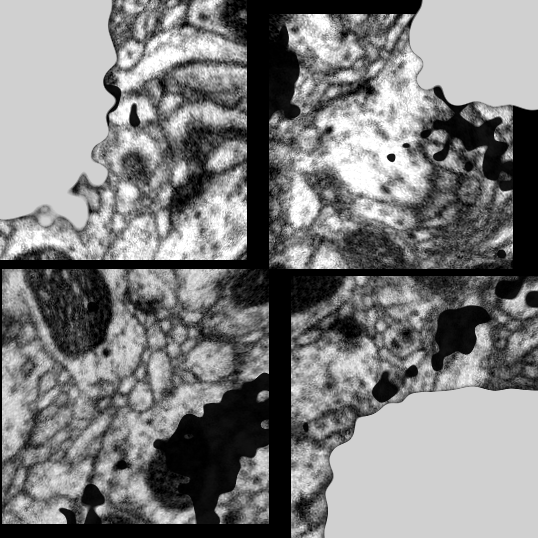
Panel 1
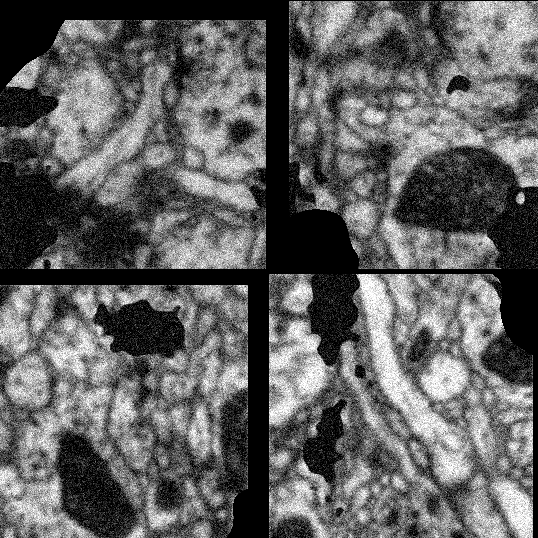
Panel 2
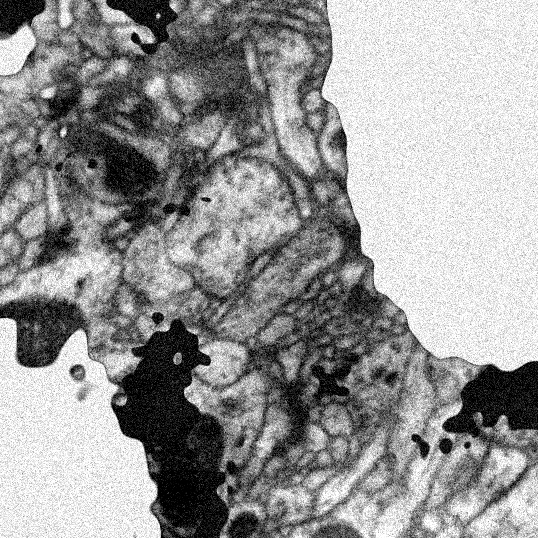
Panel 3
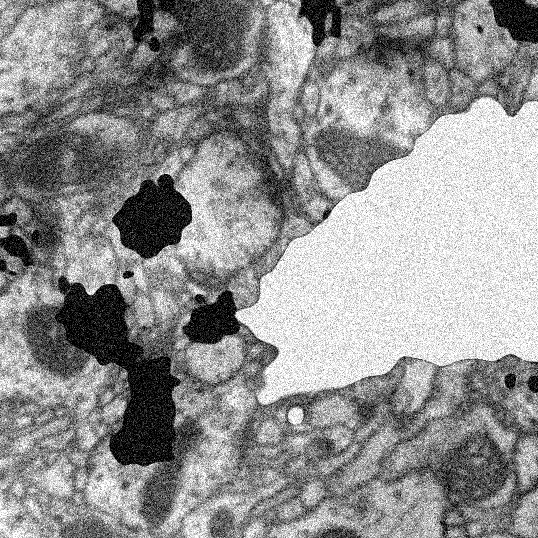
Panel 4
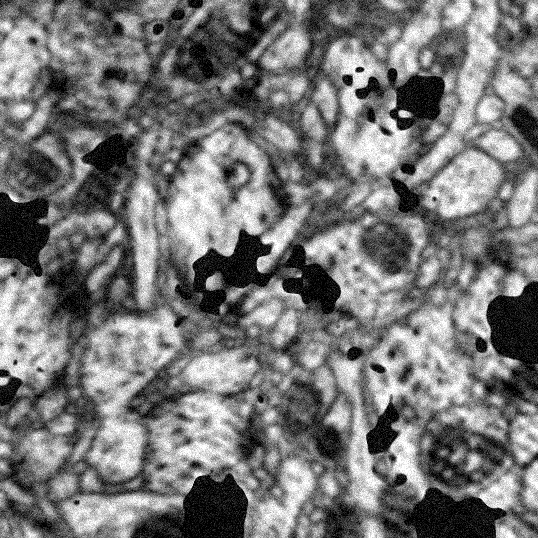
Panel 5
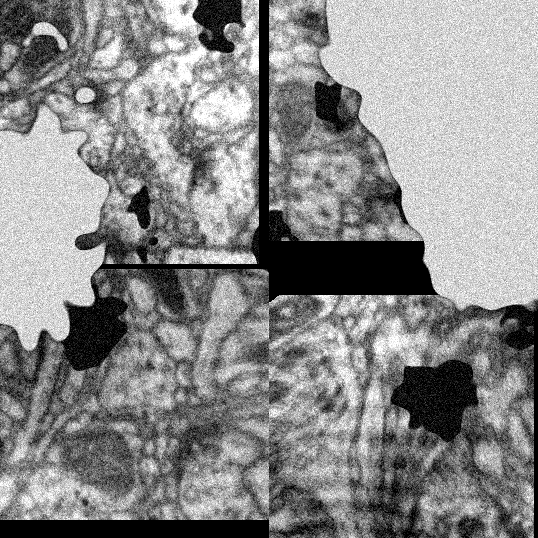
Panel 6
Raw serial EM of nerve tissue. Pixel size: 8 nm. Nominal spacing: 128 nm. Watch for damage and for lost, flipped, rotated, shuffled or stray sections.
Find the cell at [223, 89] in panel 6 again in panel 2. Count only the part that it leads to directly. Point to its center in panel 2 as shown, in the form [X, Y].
[27, 385]

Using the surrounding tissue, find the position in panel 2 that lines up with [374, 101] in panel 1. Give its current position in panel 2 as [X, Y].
[205, 81]

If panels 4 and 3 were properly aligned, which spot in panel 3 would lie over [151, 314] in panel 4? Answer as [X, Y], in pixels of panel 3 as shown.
[144, 320]

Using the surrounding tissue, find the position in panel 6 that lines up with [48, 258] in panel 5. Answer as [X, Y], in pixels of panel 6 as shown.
[71, 77]

